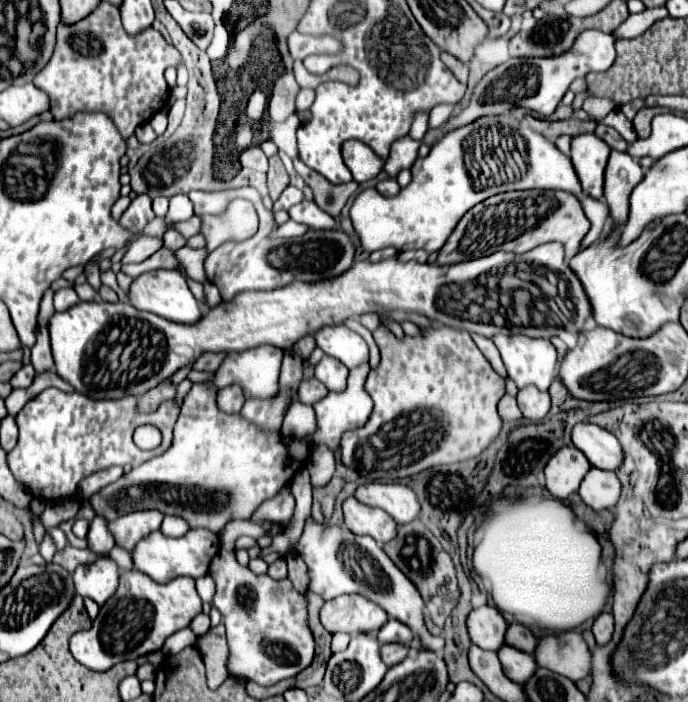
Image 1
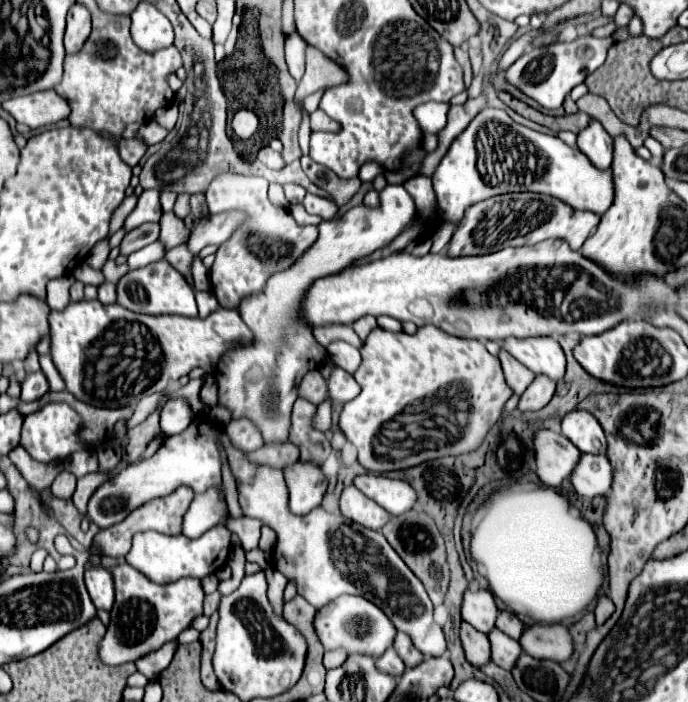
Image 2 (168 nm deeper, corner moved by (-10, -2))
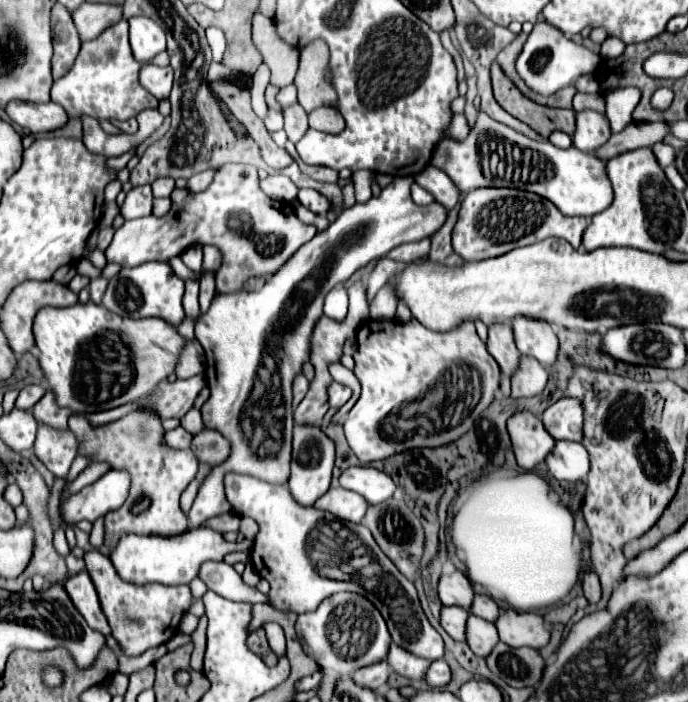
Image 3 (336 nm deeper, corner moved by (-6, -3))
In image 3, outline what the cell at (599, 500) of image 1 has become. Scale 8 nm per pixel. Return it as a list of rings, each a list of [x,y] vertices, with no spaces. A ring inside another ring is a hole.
[[[558,440],[556,452],[552,452],[546,466],[556,480],[578,484],[578,482],[584,482],[588,476],[590,456],[582,444]]]

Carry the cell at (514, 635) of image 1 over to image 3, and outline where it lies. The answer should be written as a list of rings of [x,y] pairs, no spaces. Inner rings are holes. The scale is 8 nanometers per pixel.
[[[476,596],[474,604],[472,604],[472,614],[478,616],[478,618],[484,618],[488,622],[496,622],[498,616],[500,616],[500,608],[498,608],[498,604],[492,598]]]

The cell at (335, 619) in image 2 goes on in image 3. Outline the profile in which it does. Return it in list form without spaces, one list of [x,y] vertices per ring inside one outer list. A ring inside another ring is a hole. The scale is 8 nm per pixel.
[[[338,592],[326,598],[314,612],[300,614],[296,632],[304,644],[304,652],[308,652],[320,668],[336,672],[338,676],[350,676],[362,666],[384,660],[390,646],[390,634],[380,612],[364,596],[352,592]]]

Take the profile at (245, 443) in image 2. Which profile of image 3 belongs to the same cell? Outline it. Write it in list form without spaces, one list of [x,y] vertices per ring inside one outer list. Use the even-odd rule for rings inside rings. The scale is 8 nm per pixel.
[[[204,430],[192,440],[192,452],[198,460],[218,466],[230,456],[230,442],[216,430]]]

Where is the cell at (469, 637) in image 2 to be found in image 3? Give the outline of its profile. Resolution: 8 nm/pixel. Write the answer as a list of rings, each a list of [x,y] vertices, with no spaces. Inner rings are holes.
[[[442,606],[442,622],[440,624],[456,642],[466,642],[466,620],[468,620],[468,612],[464,612],[464,608]]]

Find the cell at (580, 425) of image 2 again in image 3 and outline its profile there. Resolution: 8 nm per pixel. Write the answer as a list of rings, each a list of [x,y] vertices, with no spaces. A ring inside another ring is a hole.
[[[562,398],[552,404],[544,414],[542,422],[548,434],[556,440],[582,442],[582,426],[584,426],[584,408],[576,398]]]

